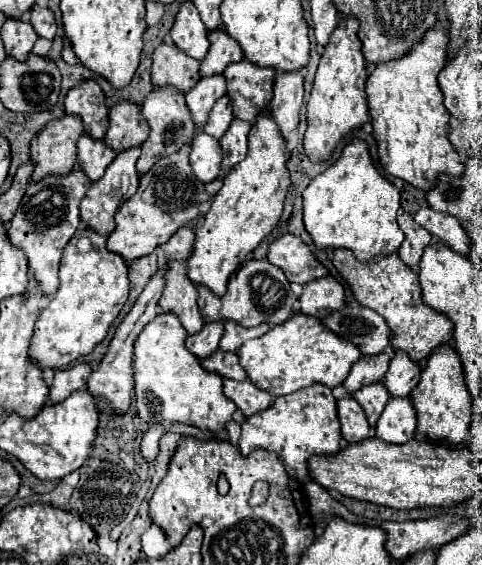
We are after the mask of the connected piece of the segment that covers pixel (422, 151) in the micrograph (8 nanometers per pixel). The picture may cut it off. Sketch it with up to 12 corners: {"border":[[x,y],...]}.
{"border":[[443,20],[365,88],[381,168],[465,174],[437,76]]}

